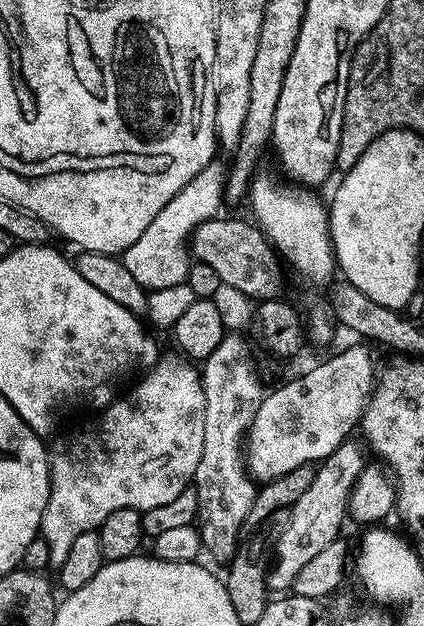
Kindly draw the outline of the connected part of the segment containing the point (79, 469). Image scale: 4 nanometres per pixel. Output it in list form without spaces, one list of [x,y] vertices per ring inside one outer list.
[[[162,356],[157,364],[126,397],[118,396],[112,405],[104,406],[101,418],[94,425],[85,425],[58,439],[49,449],[49,498],[41,520],[40,540],[45,540],[49,561],[59,567],[67,559],[71,543],[84,533],[100,529],[111,511],[138,509],[146,511],[163,506],[190,488],[199,455],[203,455],[203,415],[205,385],[192,360],[184,356]]]

